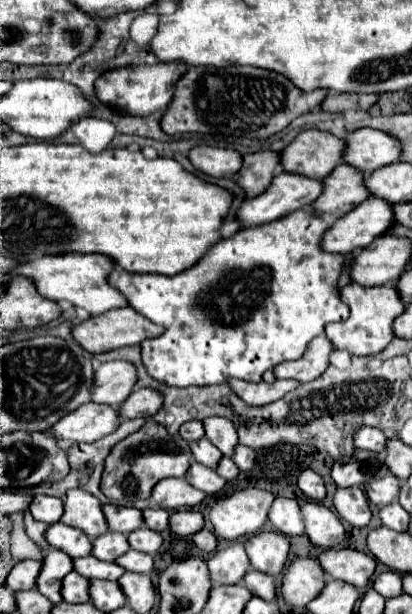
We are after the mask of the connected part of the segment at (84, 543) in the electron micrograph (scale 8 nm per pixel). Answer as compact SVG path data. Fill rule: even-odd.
M60 521L48 525L44 537L46 537L46 541L48 541L50 547L64 551L64 553L70 555L72 559L76 559L76 557L86 557L86 555L90 555L90 551L92 551L90 539L88 539L80 529L68 527L68 525L60 523Z

